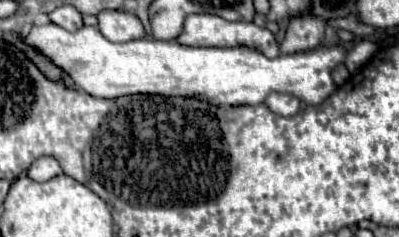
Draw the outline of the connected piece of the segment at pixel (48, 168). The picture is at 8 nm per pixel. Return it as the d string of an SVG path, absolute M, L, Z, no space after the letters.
M52 156L36 158L36 160L32 162L30 170L28 170L28 176L30 176L32 180L36 180L36 182L46 182L46 180L58 176L58 174L62 174L62 168L60 168L58 160L52 158Z

